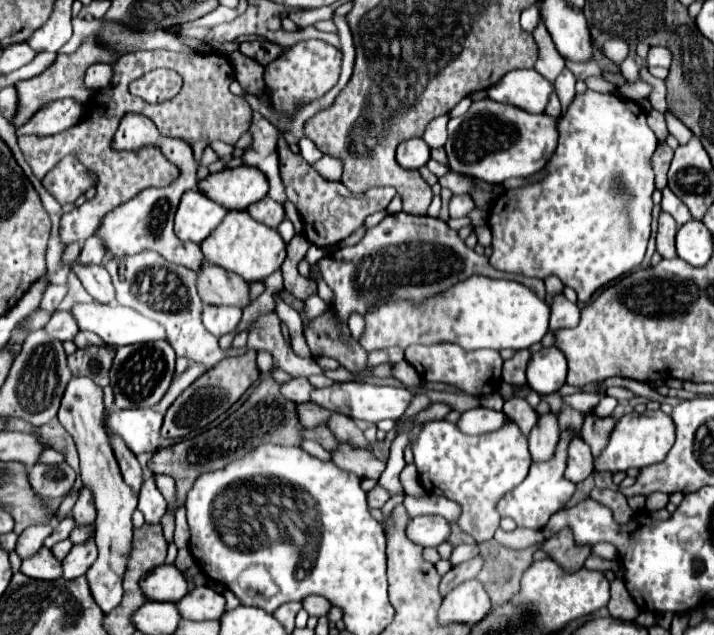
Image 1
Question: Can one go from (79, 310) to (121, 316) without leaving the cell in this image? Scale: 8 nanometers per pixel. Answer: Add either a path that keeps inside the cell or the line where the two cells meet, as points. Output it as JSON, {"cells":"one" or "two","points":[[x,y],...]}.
{"cells":"one","points":[[100,313]]}

